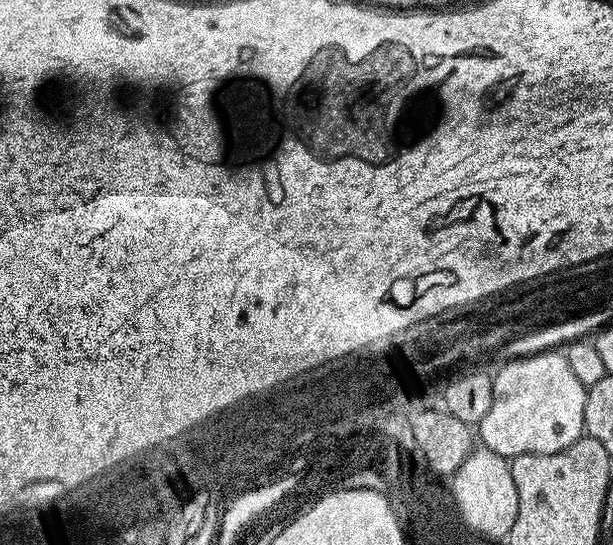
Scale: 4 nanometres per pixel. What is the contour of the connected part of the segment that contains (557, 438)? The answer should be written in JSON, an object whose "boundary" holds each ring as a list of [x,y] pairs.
{"boundary":[[[551,349],[503,365],[492,380],[490,409],[478,425],[479,442],[487,450],[511,461],[517,455],[558,453],[581,438],[586,389],[570,373],[563,354]]]}

